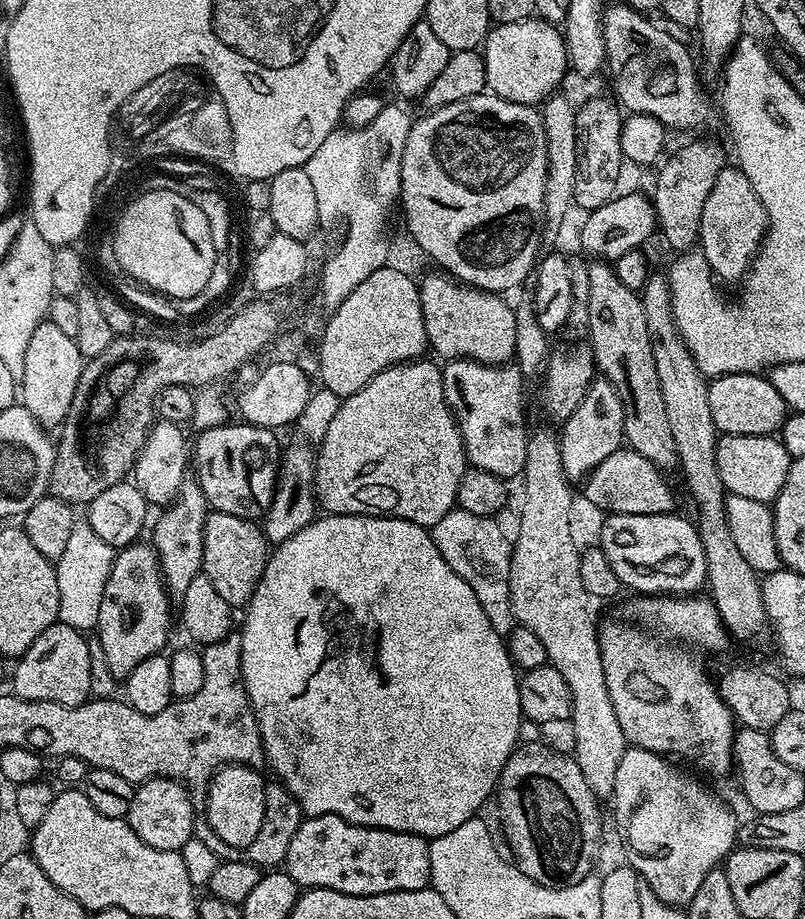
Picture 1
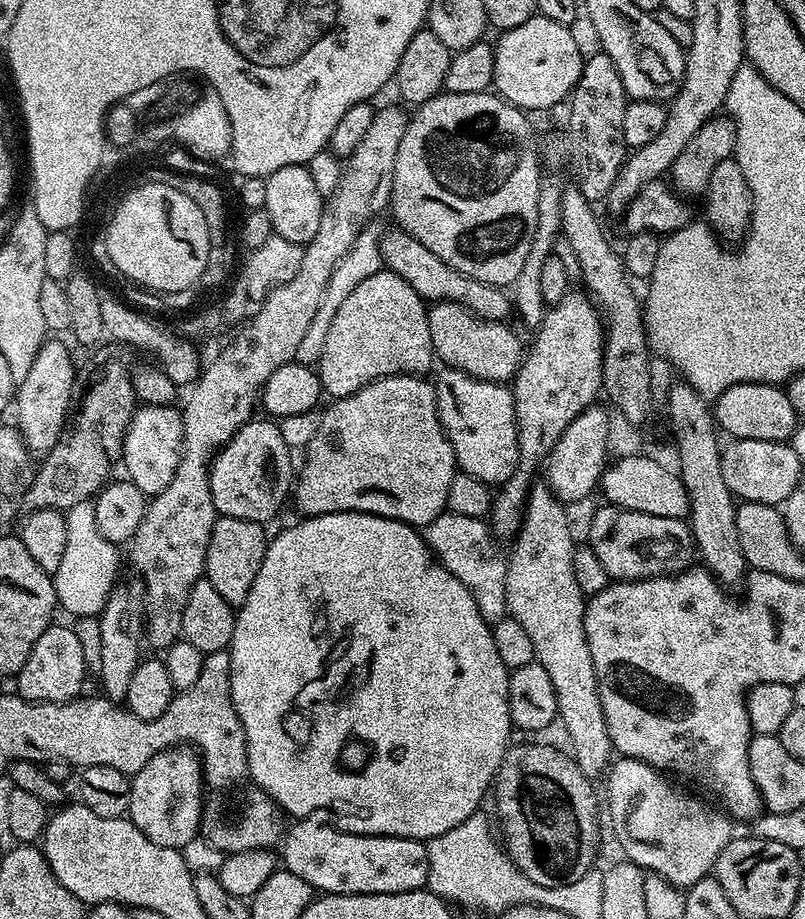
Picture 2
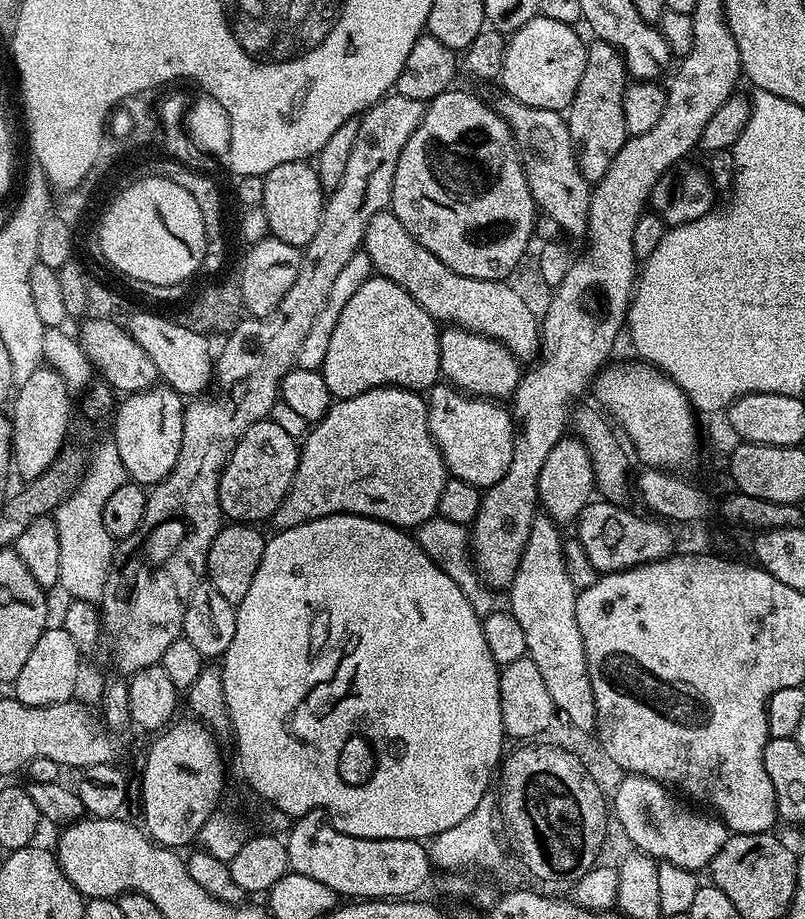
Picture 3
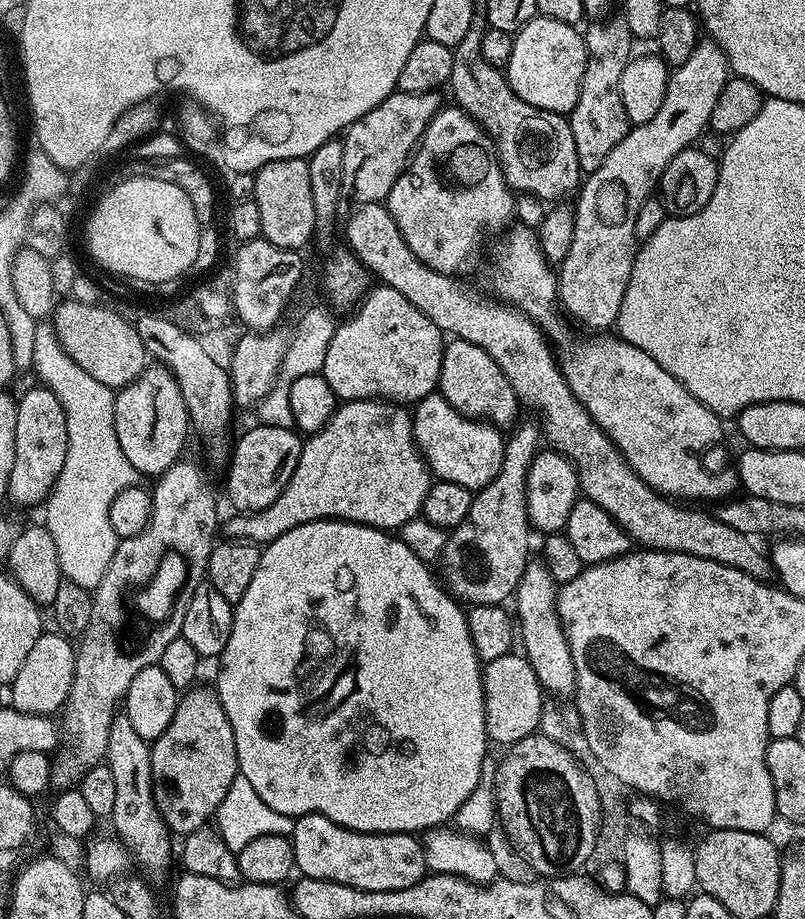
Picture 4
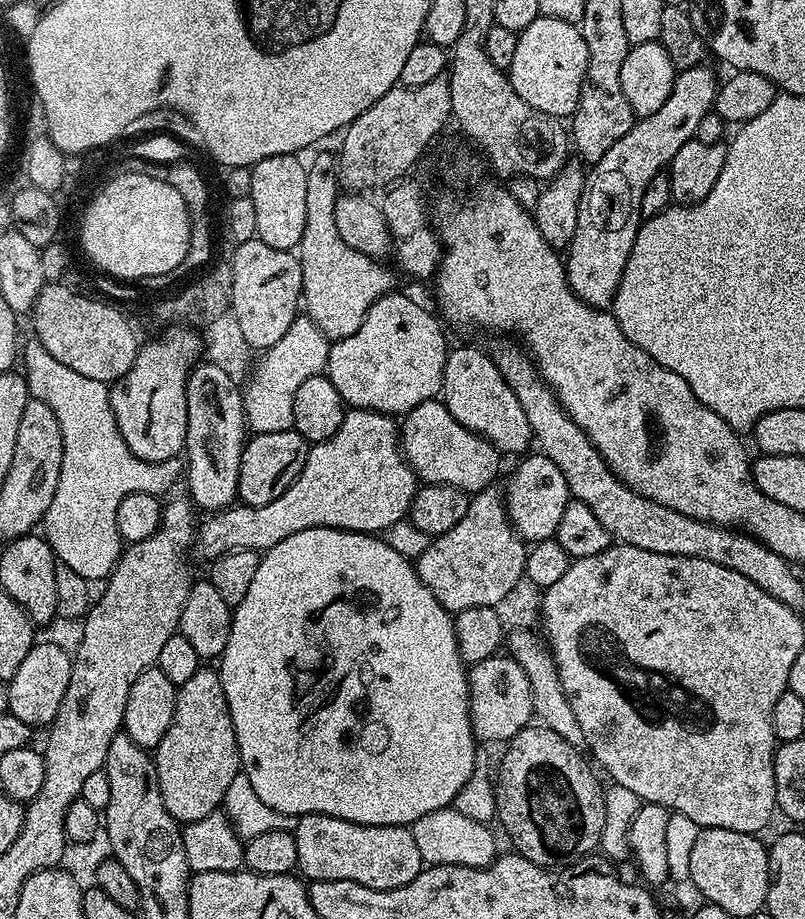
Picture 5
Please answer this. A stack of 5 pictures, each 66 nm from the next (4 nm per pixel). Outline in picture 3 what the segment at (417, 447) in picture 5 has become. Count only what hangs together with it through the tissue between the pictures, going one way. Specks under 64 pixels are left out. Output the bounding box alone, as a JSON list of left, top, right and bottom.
[426,382,514,490]

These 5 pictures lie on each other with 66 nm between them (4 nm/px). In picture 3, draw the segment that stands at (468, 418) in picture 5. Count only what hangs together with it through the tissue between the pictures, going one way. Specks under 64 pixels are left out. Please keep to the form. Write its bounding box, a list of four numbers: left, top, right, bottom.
[440,326,522,398]

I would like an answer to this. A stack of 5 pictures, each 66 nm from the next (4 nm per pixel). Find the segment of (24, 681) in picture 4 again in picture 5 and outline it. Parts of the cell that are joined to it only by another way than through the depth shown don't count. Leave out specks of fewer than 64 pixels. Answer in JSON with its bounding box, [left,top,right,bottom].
[7,643,72,730]

